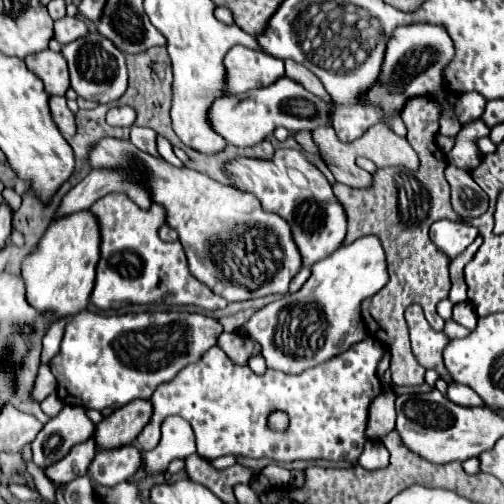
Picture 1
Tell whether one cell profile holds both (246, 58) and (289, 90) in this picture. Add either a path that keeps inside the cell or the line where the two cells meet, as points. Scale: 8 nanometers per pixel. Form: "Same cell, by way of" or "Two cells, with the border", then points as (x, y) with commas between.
Two cells, with the border (225, 97), (239, 96), (244, 94), (244, 92), (266, 88), (266, 86), (270, 86), (270, 84), (273, 84), (285, 75)

